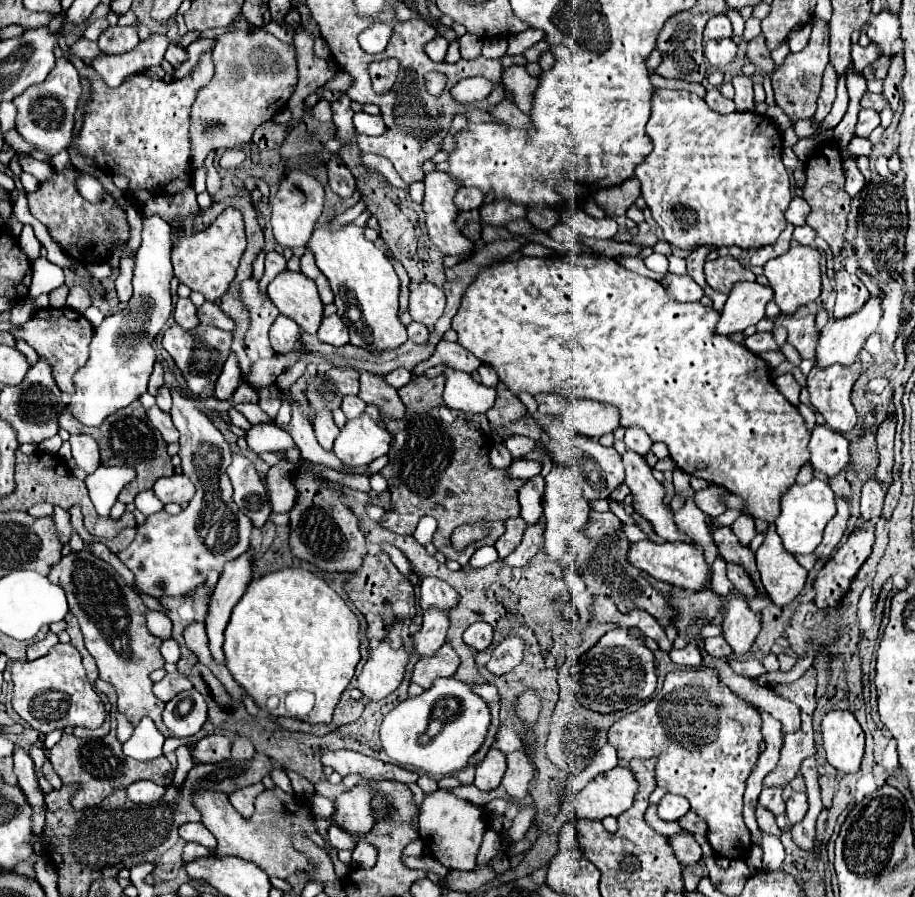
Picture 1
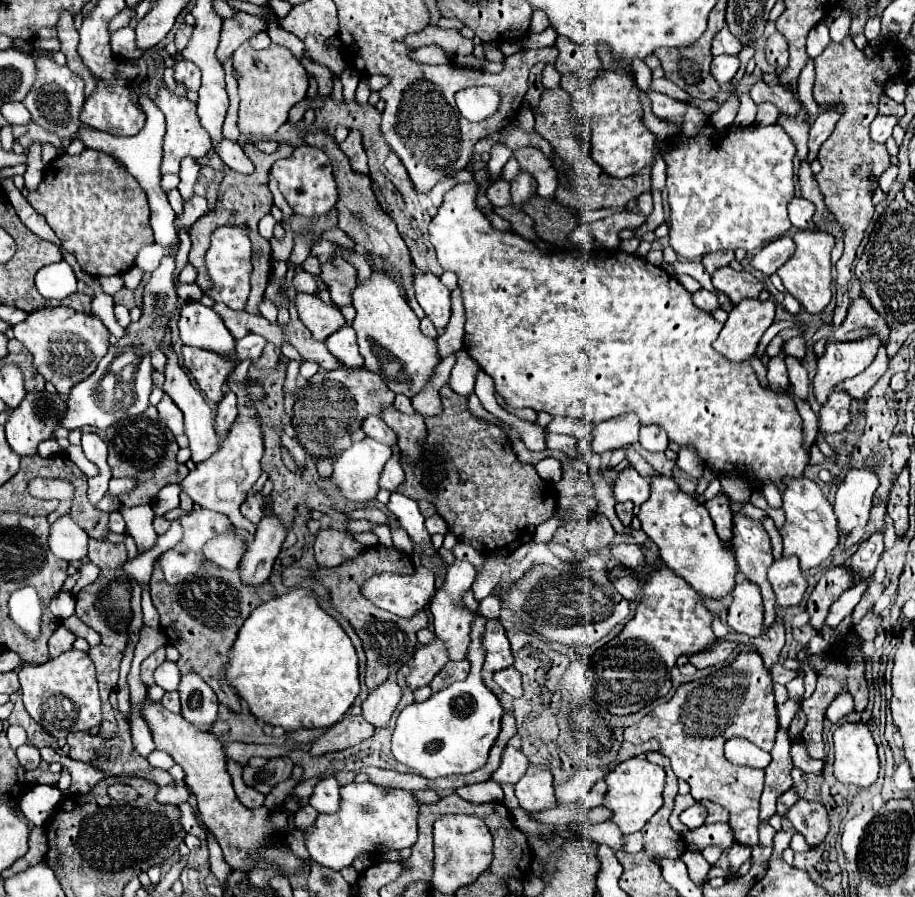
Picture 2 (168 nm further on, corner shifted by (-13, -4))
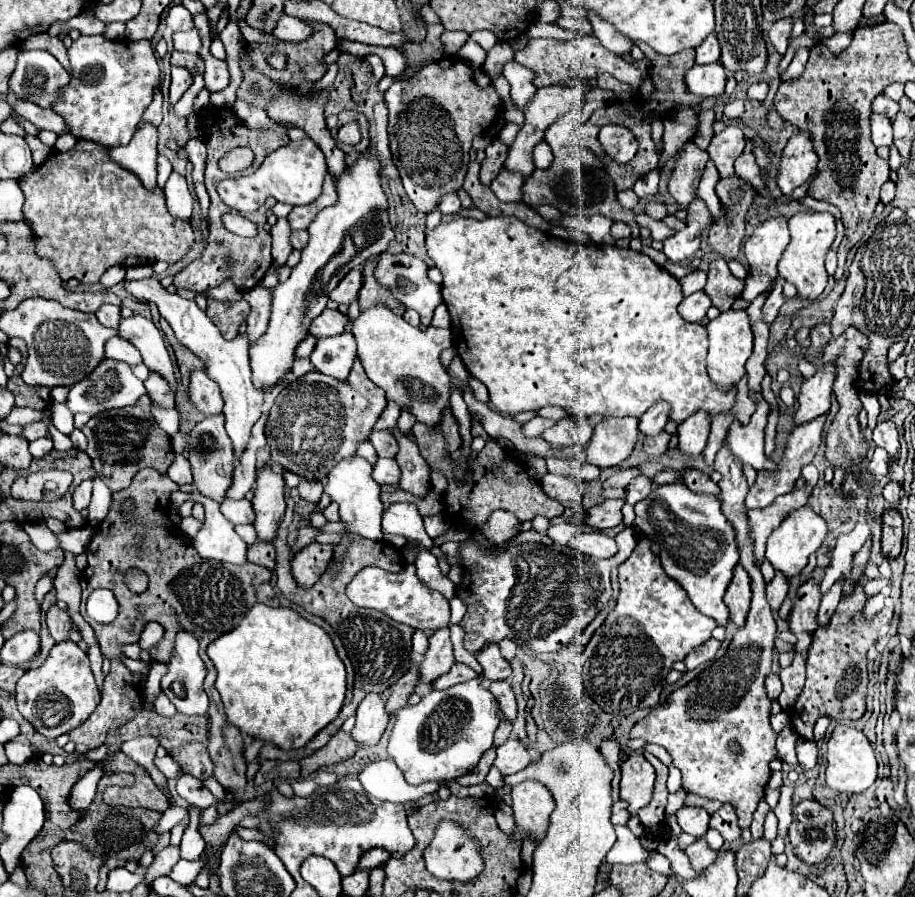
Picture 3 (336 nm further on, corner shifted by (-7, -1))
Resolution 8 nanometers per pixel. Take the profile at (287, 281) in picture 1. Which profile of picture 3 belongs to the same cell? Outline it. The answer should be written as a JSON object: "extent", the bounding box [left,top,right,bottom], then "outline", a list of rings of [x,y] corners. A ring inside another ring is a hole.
{"extent":[309,308,347,338],"outline":[[[325,308],[309,326],[309,334],[315,338],[325,338],[325,336],[337,336],[345,330],[347,326],[347,316],[341,314],[339,310],[329,310]]]}

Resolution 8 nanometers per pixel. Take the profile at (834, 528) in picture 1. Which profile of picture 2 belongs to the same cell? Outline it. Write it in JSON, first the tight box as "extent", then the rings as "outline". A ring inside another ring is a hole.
{"extent":[835,469,879,533],"outline":[[[851,469],[841,481],[835,493],[835,515],[837,523],[845,533],[851,533],[855,525],[865,527],[869,519],[869,509],[873,501],[873,493],[879,487],[879,477],[875,469]]]}

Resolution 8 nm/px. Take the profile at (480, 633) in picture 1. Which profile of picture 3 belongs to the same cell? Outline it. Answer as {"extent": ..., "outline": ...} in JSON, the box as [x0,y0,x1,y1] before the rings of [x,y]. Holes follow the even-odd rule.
{"extent":[477,644,511,680],"outline":[[[487,644],[481,654],[477,654],[477,662],[483,668],[483,676],[493,680],[505,680],[511,676],[511,666],[509,662],[501,656],[499,644]]]}

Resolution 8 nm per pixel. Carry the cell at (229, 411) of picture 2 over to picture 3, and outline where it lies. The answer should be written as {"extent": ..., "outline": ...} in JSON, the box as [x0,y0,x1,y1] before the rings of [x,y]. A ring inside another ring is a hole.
{"extent":[189,414,233,502],"outline":[[[223,414],[207,416],[199,424],[195,424],[195,428],[189,434],[189,462],[193,470],[195,490],[199,490],[201,494],[217,502],[223,502],[225,492],[231,484],[231,472],[233,472],[233,450],[231,450],[229,436],[223,428],[223,422],[225,422]]]}

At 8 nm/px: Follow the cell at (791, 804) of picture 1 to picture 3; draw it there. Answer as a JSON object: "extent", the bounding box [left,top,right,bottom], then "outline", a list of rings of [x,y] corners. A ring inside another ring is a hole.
{"extent":[789,800,835,864],"outline":[[[803,800],[793,808],[793,822],[789,826],[789,840],[793,844],[793,852],[807,864],[823,862],[835,842],[835,820],[831,810],[821,806],[815,800]]]}

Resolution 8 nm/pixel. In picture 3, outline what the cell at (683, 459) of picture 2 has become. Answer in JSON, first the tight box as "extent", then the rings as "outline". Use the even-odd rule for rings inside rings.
{"extent":[677,412,711,458],"outline":[[[697,412],[691,418],[687,418],[683,424],[677,426],[677,438],[679,438],[679,450],[685,456],[697,458],[701,456],[705,444],[707,444],[707,436],[709,436],[709,426],[711,420],[705,412]]]}

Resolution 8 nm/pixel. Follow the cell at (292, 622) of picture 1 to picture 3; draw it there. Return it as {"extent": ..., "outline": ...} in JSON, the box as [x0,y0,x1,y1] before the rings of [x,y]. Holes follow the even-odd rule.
{"extent":[207,604,347,750],"outline":[[[267,604],[253,606],[233,632],[223,634],[209,644],[207,656],[215,664],[215,688],[221,694],[229,722],[255,738],[273,742],[283,750],[305,746],[321,728],[335,720],[343,706],[347,690],[345,666],[337,656],[329,634],[321,626],[299,616],[293,608],[273,608]]]}

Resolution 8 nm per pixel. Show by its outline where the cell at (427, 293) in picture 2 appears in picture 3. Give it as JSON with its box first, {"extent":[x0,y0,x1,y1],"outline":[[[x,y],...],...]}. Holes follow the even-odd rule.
{"extent":[377,252,443,326],"outline":[[[383,252],[383,254],[379,254],[377,278],[381,278],[381,282],[385,282],[385,286],[389,286],[389,290],[393,292],[393,296],[399,302],[403,302],[407,308],[413,308],[419,312],[423,326],[429,326],[429,322],[433,318],[433,310],[443,302],[443,298],[441,298],[441,286],[437,286],[435,282],[429,280],[427,264],[423,260],[413,258],[409,254],[393,256],[389,252]]]}

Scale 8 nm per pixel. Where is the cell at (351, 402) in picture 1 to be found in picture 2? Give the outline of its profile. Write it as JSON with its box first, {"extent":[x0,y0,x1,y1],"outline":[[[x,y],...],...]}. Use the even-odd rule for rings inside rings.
{"extent":[361,415,397,447],"outline":[[[375,415],[373,417],[367,417],[367,421],[363,421],[363,427],[361,429],[365,431],[367,437],[371,437],[371,439],[375,439],[379,443],[385,443],[389,447],[393,447],[395,441],[397,441],[395,433],[379,417],[375,417]]]}

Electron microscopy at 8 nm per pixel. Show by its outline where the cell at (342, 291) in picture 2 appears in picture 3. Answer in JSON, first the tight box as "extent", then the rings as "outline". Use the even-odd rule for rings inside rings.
{"extent":[329,268,361,304],"outline":[[[353,268],[341,282],[339,286],[329,294],[329,298],[337,304],[349,304],[351,300],[357,298],[357,290],[361,288],[361,274],[359,274],[359,268]]]}

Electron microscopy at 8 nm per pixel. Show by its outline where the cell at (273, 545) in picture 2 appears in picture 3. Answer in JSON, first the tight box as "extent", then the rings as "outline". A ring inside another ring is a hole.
{"extent":[253,466,285,542],"outline":[[[269,466],[259,468],[257,474],[257,490],[253,498],[255,510],[255,530],[259,542],[273,542],[277,536],[277,528],[285,514],[285,482],[281,474],[275,474]]]}

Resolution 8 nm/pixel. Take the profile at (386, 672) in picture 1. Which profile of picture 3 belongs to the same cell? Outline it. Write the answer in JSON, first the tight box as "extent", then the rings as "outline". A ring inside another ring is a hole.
{"extent":[351,694,387,744],"outline":[[[367,694],[357,708],[357,722],[351,730],[359,744],[377,744],[387,728],[387,710],[383,694]]]}

